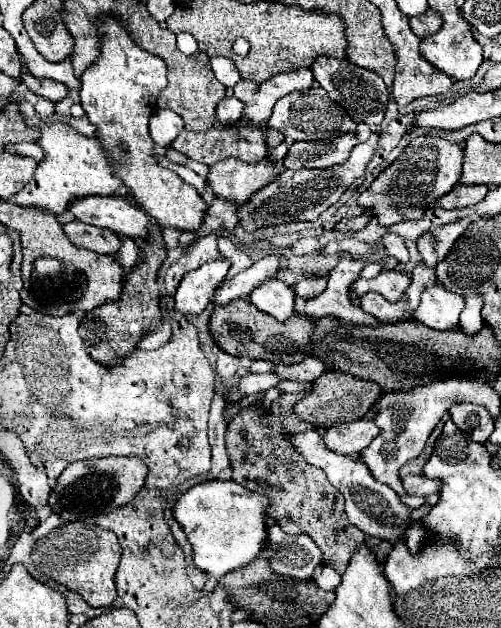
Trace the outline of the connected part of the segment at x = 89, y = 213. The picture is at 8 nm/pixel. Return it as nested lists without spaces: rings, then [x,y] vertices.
[[[121,195],[85,197],[69,205],[69,211],[83,223],[107,227],[133,239],[145,239],[151,223],[155,223],[143,209],[129,205],[129,201]]]

